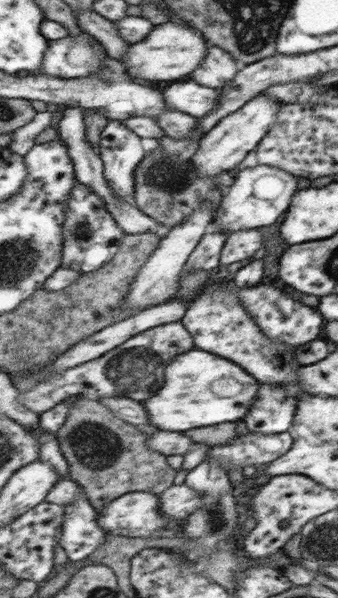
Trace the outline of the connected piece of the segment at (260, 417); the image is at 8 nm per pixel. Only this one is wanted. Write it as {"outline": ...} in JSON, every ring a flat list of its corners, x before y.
{"outline":[[262,383,260,397,256,397,256,405,252,405,252,413,244,417,244,423,248,432,263,435,284,433,294,423,297,408,296,395,290,395,288,388,276,389,276,385]]}

